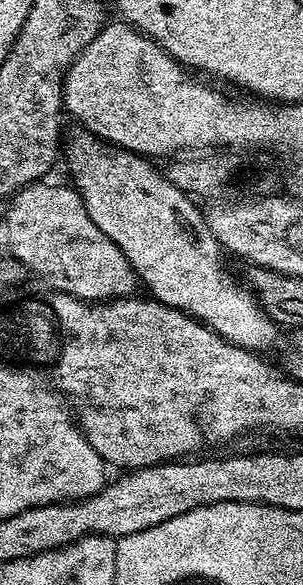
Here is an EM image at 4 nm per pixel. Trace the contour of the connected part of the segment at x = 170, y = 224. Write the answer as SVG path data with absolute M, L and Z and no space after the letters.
M89 131L79 133L78 137L70 139L69 146L67 141L63 149L64 156L65 153L69 156L69 173L74 181L72 184L81 194L87 215L95 219L95 227L99 227L99 231L103 231L103 235L107 235L107 239L111 239L119 251L123 251L140 284L146 285L153 292L150 293L152 300L188 313L240 349L262 351L275 344L279 332L277 322L265 314L265 308L257 302L252 289L242 282L241 286L225 266L226 254L215 235L211 235L204 212L200 208L197 210L198 202L190 194L175 187L175 183L171 183L162 170L160 173L153 166L156 164L150 158L132 153L130 149L119 149Z

